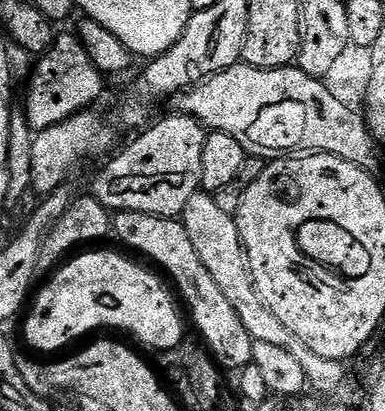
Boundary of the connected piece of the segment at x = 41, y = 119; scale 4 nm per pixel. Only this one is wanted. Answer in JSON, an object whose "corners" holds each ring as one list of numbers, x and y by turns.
{"corners":[[60,32,56,36,54,45,38,58,35,70,31,73,31,78,27,81,27,121,26,128,40,133,73,115,90,110,94,101,99,101,103,97,103,81,105,74,96,67,93,59,85,51,85,47,79,41,74,32]]}

